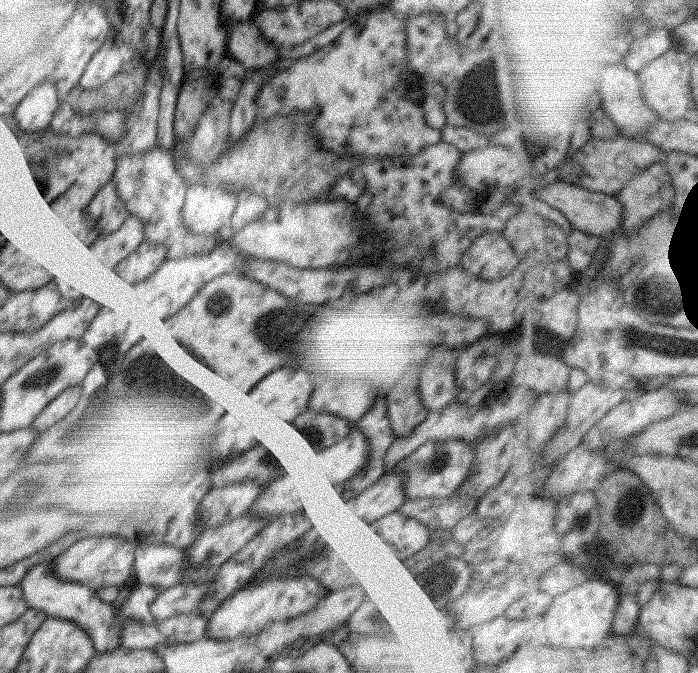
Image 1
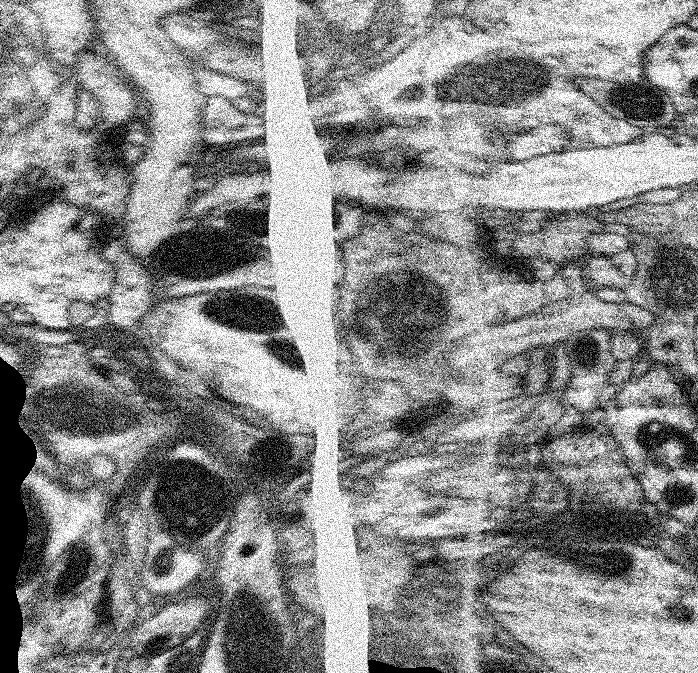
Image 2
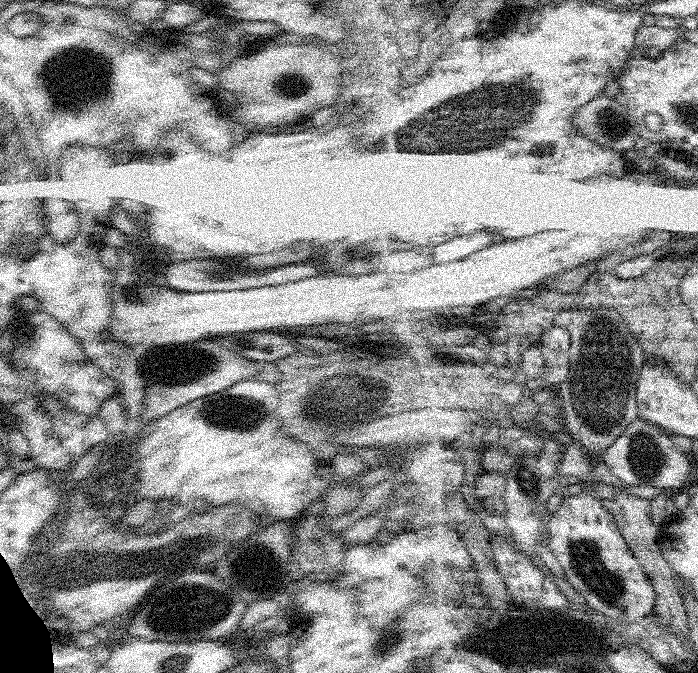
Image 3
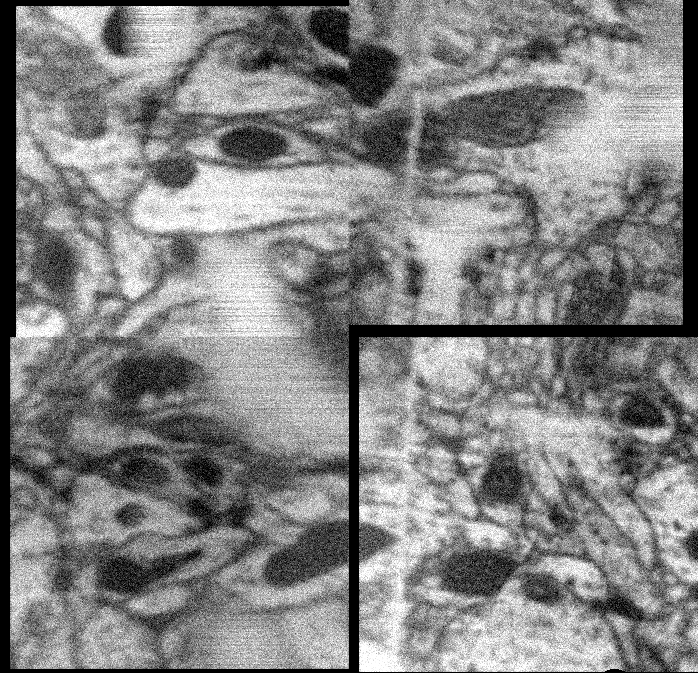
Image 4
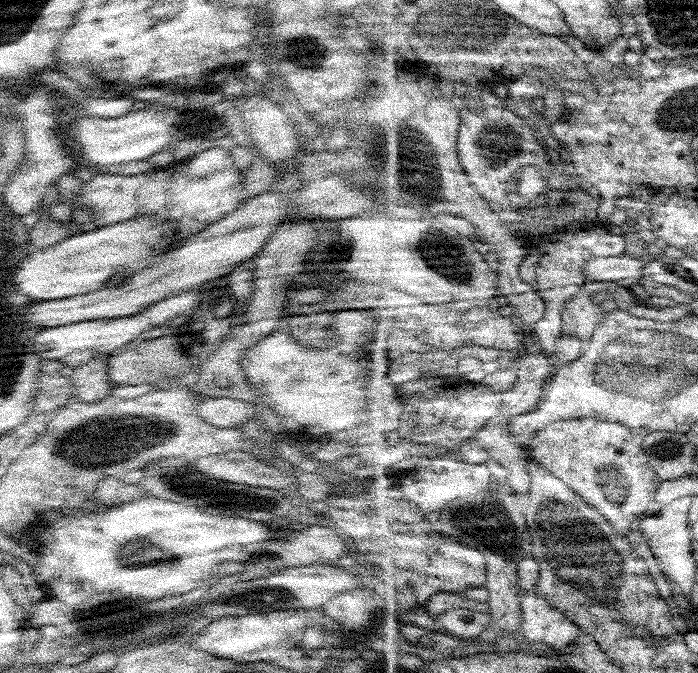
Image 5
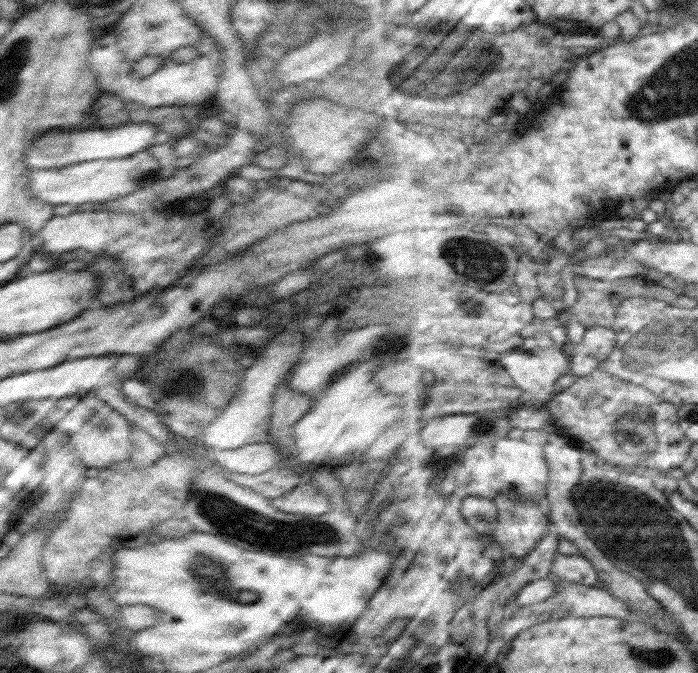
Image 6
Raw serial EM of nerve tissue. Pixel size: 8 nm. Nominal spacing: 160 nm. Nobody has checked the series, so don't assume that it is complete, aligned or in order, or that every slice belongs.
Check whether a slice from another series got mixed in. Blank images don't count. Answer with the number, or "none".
1

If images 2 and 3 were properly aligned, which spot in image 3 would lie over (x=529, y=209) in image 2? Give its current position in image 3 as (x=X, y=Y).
(x=474, y=303)

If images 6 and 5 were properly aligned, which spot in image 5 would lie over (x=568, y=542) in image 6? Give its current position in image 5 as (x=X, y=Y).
(x=524, y=577)

